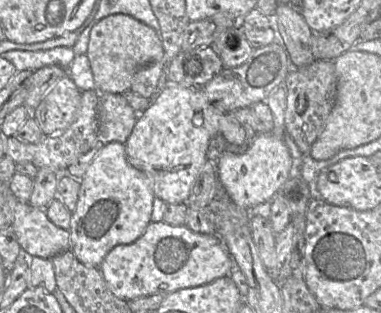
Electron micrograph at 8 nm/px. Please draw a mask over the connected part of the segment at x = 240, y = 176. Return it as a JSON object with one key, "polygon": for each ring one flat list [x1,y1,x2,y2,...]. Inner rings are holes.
{"polygon":[[280,85,273,90,265,103,273,114,274,127,272,131,259,134,243,154,224,153,216,162,221,188,235,204,245,209,251,209,258,204,271,201,281,186,291,177,291,156,284,142,286,87]]}

